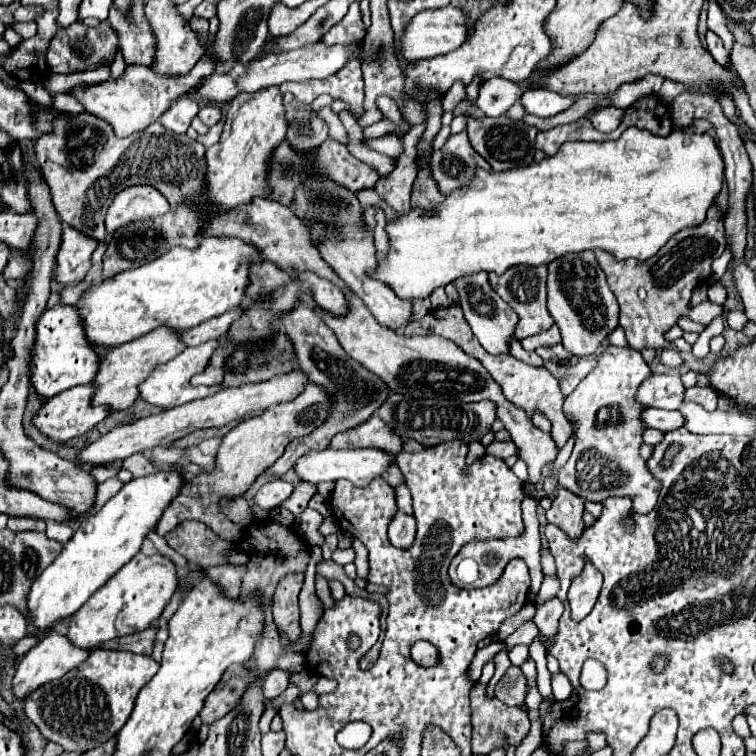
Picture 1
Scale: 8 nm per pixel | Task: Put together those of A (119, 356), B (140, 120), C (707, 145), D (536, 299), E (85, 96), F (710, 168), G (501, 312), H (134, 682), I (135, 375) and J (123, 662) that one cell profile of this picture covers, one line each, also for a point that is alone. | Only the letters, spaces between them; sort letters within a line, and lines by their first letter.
A I
B E
C F
D
G
H J

